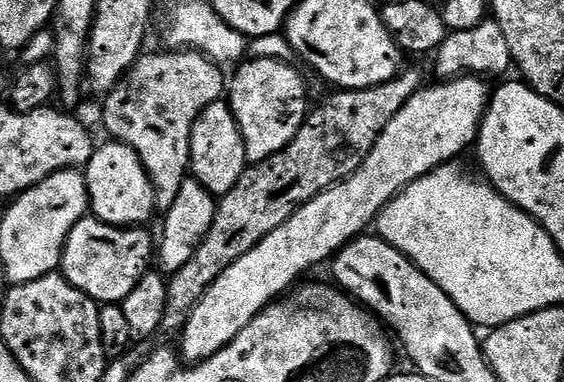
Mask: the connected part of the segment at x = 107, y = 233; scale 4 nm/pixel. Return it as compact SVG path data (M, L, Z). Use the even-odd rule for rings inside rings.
M96 218L81 220L74 226L67 238L65 251L61 253L60 271L65 280L71 282L71 286L83 290L83 294L96 300L98 305L120 304L127 298L127 294L131 294L131 290L135 290L135 282L139 282L139 278L150 271L149 259L152 261L155 256L155 240L154 237L152 240L145 231L146 229L141 226L116 228Z

